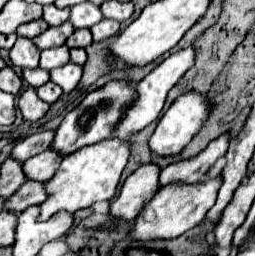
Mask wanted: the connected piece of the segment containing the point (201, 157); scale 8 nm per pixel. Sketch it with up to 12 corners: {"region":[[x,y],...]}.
{"region":[[231,133],[161,169],[161,185],[195,183],[227,153]]}

